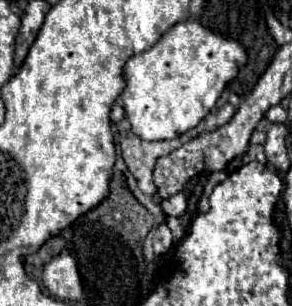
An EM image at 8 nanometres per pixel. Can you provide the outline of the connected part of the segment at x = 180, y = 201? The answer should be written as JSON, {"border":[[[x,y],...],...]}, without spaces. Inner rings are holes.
{"border":[[[175,194],[173,198],[161,202],[161,208],[167,216],[181,216],[187,208],[187,198],[183,194]]]}

